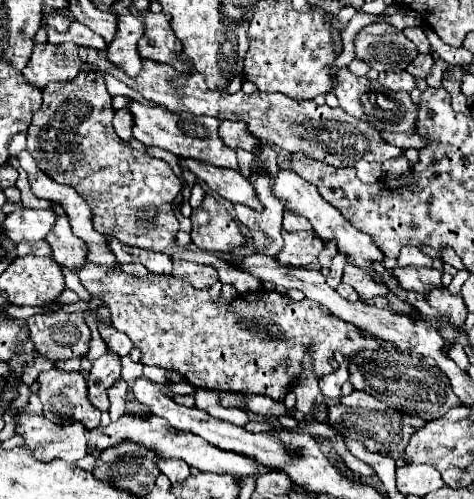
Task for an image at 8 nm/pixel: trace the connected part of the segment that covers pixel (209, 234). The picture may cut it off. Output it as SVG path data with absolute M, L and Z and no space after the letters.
M205 195L203 205L193 209L191 227L191 239L201 249L231 253L235 247L243 245L241 229L213 195Z

